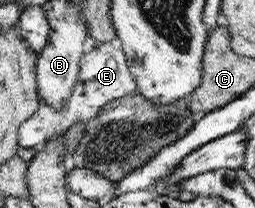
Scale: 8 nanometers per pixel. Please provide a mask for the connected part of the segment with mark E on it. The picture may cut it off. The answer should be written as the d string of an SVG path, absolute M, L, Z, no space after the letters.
M111 42L93 45L89 54L84 54L80 65L80 77L73 87L70 100L57 111L53 107L41 104L40 109L27 118L20 126L19 145L39 150L45 141L50 141L75 126L75 124L87 124L101 112L101 108L116 98L125 97L137 91L136 80L128 68L128 58L123 50L117 50Z

